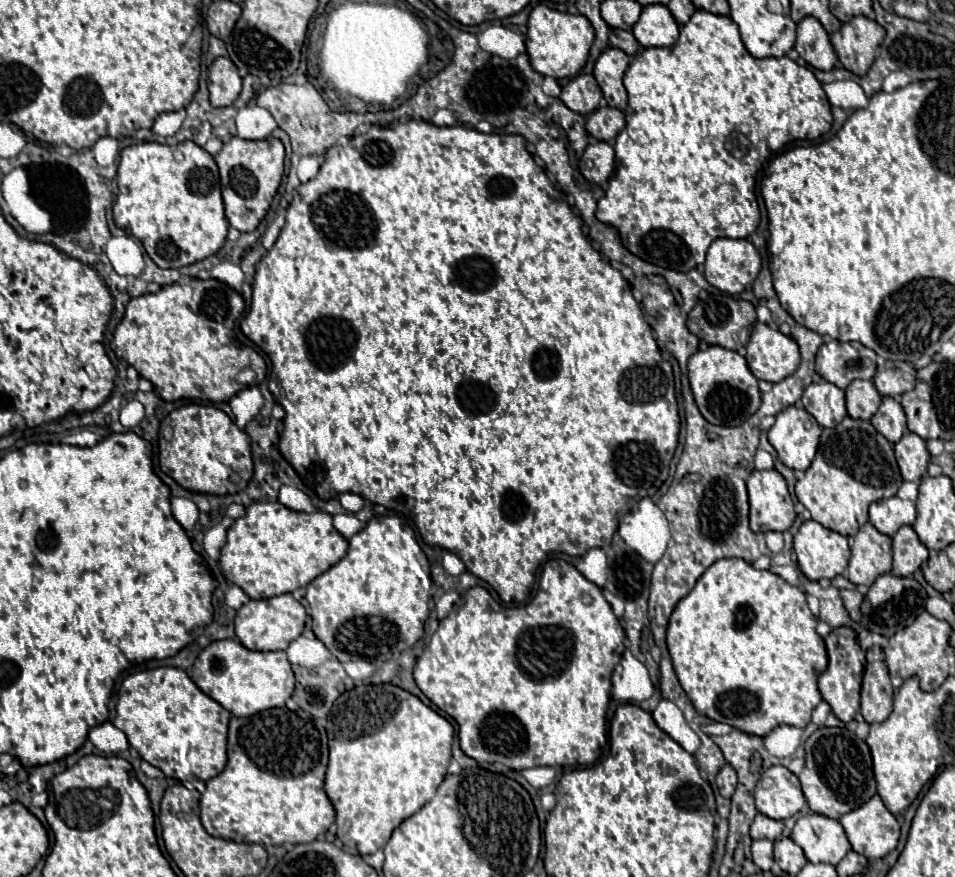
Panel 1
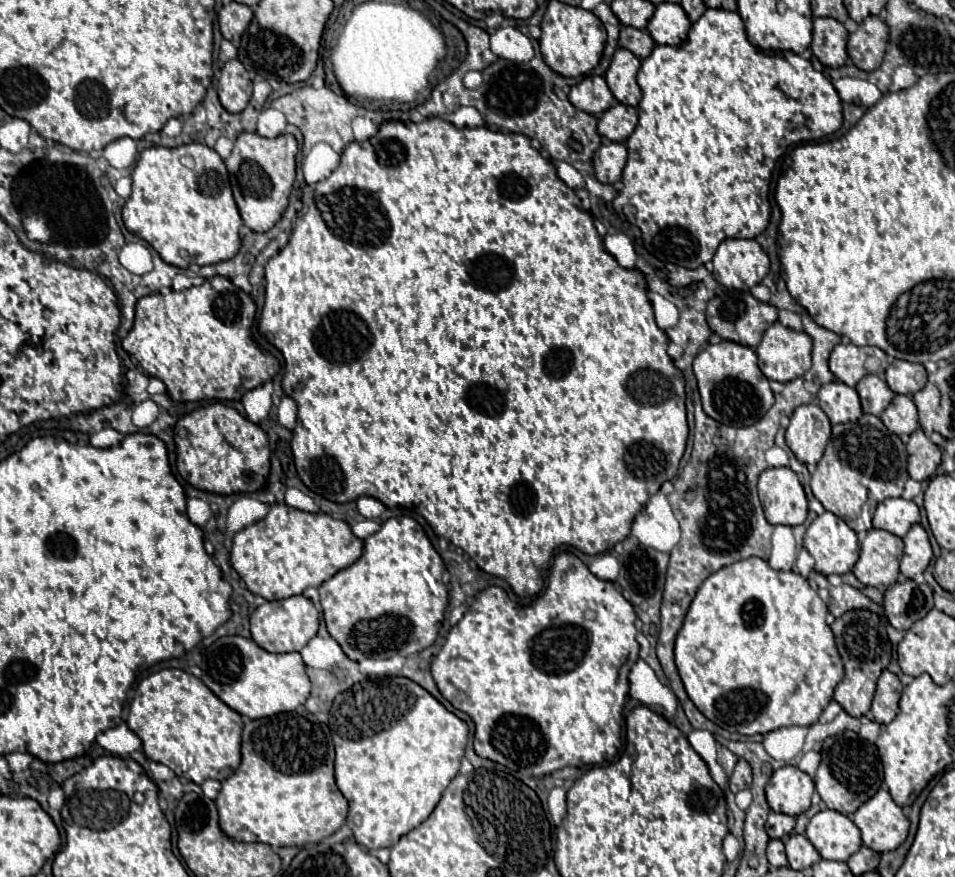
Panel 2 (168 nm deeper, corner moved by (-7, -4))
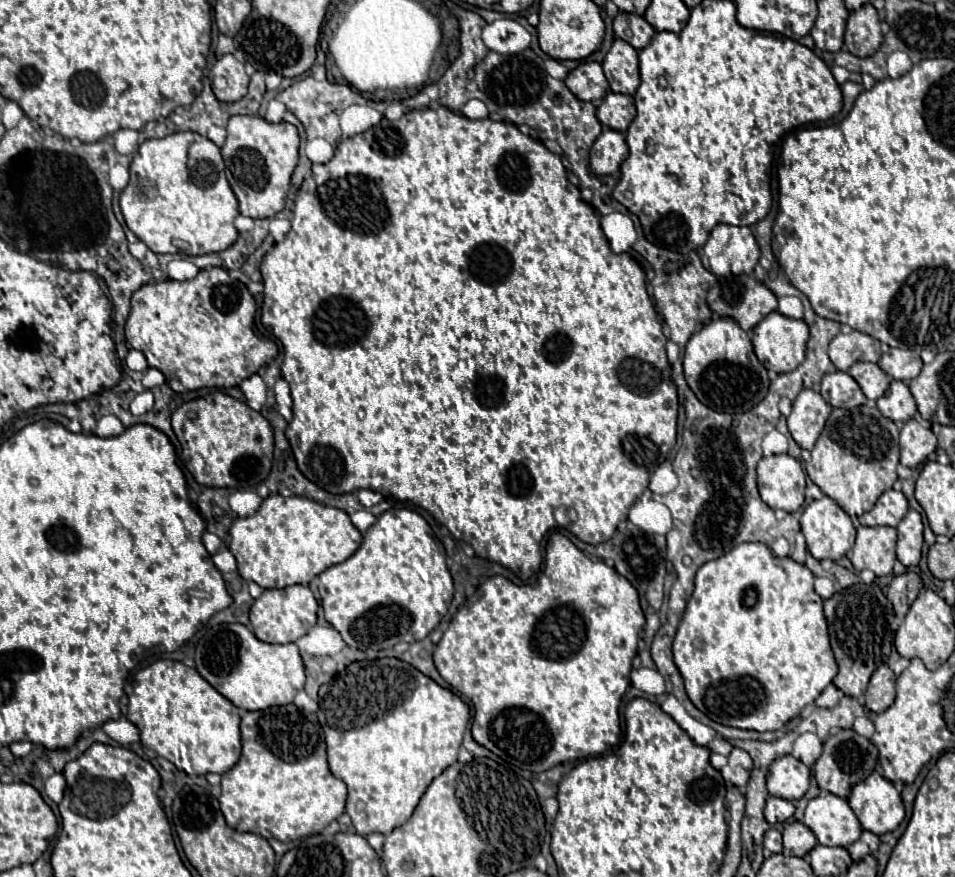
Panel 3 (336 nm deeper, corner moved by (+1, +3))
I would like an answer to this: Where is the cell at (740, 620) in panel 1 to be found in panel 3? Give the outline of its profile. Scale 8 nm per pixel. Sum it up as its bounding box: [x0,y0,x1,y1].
[672,543,838,731]

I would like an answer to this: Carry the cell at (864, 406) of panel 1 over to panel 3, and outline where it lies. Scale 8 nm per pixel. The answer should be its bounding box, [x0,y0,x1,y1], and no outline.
[848,361,890,401]

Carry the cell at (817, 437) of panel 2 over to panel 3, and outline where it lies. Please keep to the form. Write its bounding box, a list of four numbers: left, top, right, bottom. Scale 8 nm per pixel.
[788,389,832,449]

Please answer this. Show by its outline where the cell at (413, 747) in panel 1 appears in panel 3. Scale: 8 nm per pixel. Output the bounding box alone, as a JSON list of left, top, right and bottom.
[318,659,470,837]

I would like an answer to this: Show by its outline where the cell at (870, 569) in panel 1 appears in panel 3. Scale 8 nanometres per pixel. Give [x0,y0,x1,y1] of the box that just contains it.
[848,527,896,575]

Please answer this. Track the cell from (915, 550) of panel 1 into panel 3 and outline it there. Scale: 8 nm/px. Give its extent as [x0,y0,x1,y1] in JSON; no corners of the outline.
[896,509,922,567]

